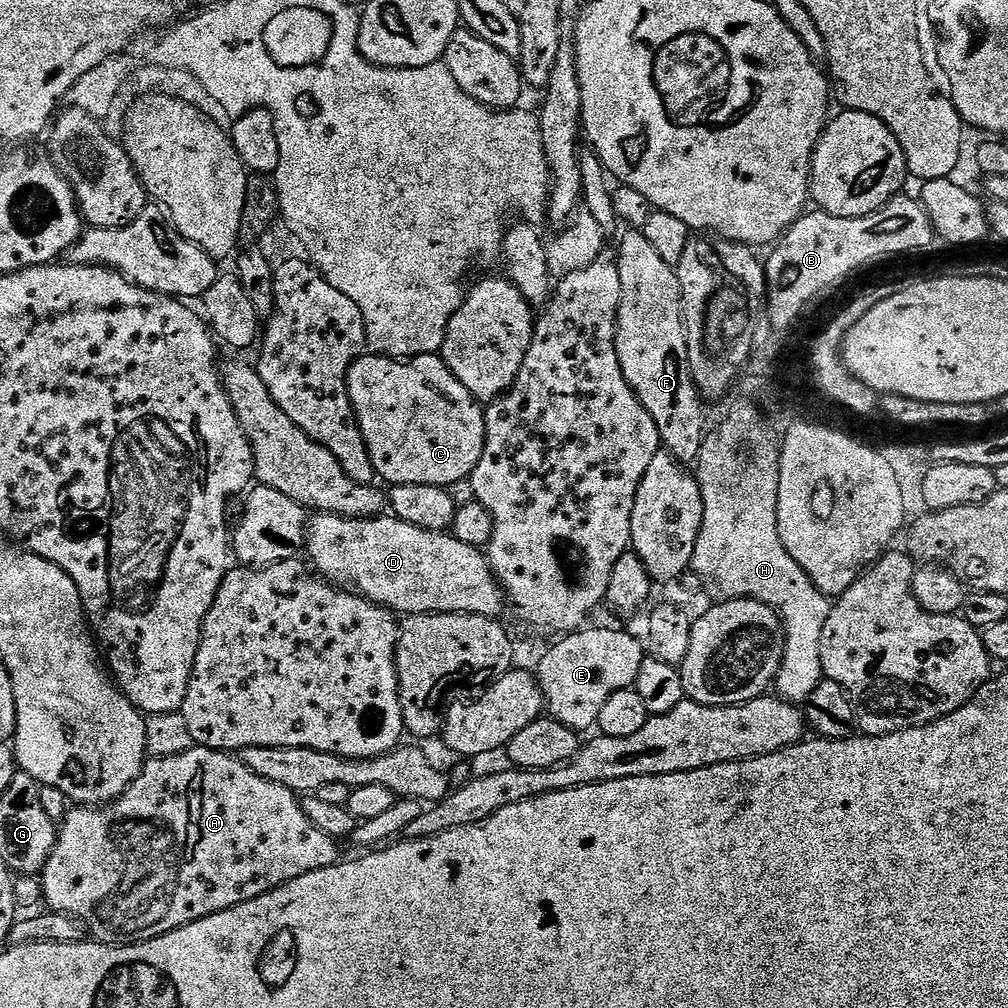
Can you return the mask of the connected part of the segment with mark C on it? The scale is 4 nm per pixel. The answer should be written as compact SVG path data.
M365 354L350 366L348 371L348 393L352 403L352 414L355 416L358 426L362 430L362 438L366 442L366 450L370 454L370 462L374 462L374 470L381 481L385 480L385 485L394 484L425 484L426 486L438 486L447 488L454 482L462 482L469 479L478 466L478 458L482 456L484 443L486 442L486 422L484 421L484 408L481 401L454 378L454 374L444 365L443 359L439 355L414 356L411 358L393 358L390 356L377 356L375 354Z

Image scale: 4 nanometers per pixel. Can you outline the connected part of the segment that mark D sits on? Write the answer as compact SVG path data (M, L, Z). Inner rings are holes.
M335 514L313 515L308 525L306 556L307 552L309 558L312 559L313 566L311 565L311 567L315 569L323 579L337 586L347 586L349 589L359 592L361 596L372 601L373 604L379 604L382 608L391 608L392 611L397 614L431 616L437 612L465 612L471 616L491 616L493 618L500 618L503 617L503 612L506 612L504 589L500 587L500 583L496 580L496 576L492 572L491 566L488 564L488 557L481 549L475 548L474 546L466 546L466 542L458 542L458 538L448 532L431 532L430 530L422 530L418 526L410 526L410 522L402 522L391 514L371 516L365 520L351 520L345 516L337 516Z

